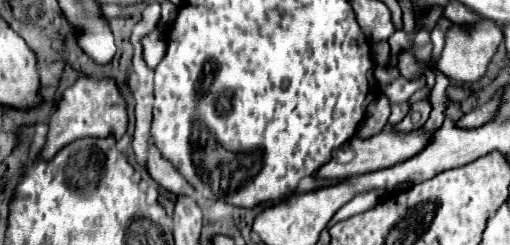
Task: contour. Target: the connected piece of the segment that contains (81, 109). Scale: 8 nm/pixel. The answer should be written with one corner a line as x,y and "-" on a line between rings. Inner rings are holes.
81,76
71,88
67,88
61,96
57,112
49,120
49,134
47,142
41,150
41,156
45,160
51,160
63,146
71,144
79,138
105,138
109,136
109,130
115,132
117,138
121,138
127,132
127,104
123,98
123,92
119,90
117,82
113,78
87,78

